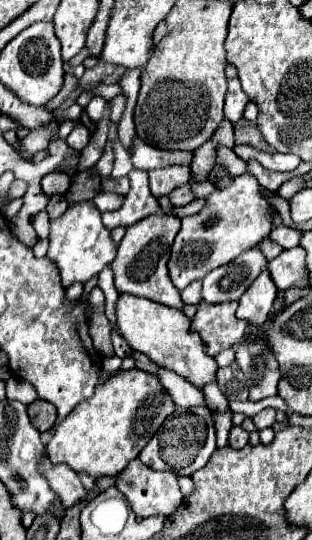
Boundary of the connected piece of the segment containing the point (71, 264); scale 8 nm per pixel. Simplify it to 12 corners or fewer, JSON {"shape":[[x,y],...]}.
{"shape":[[91,201],[51,223],[47,259],[65,289],[113,263],[117,245]]}

